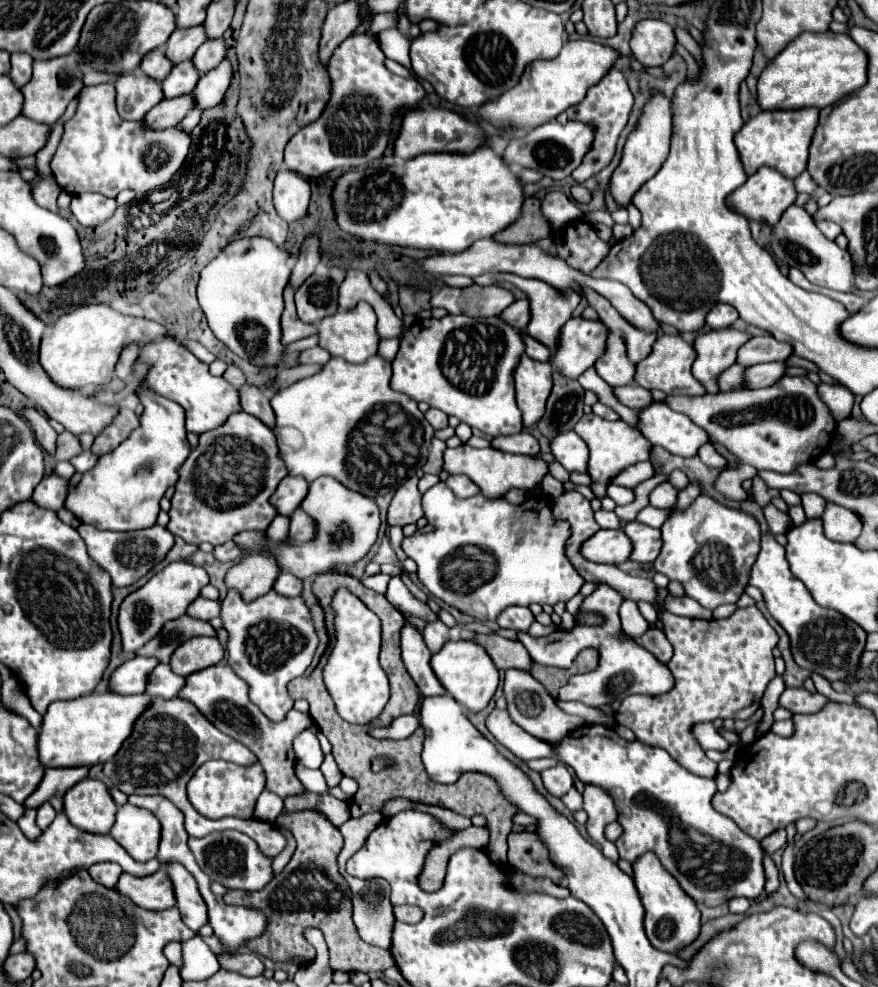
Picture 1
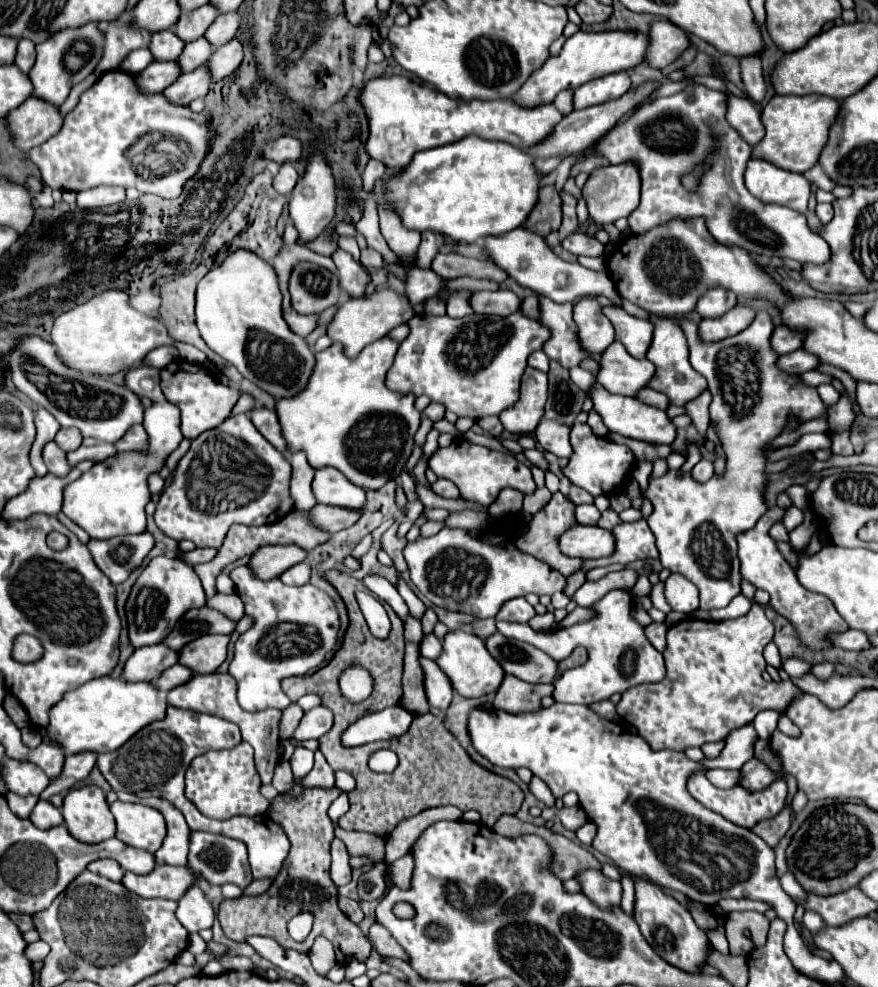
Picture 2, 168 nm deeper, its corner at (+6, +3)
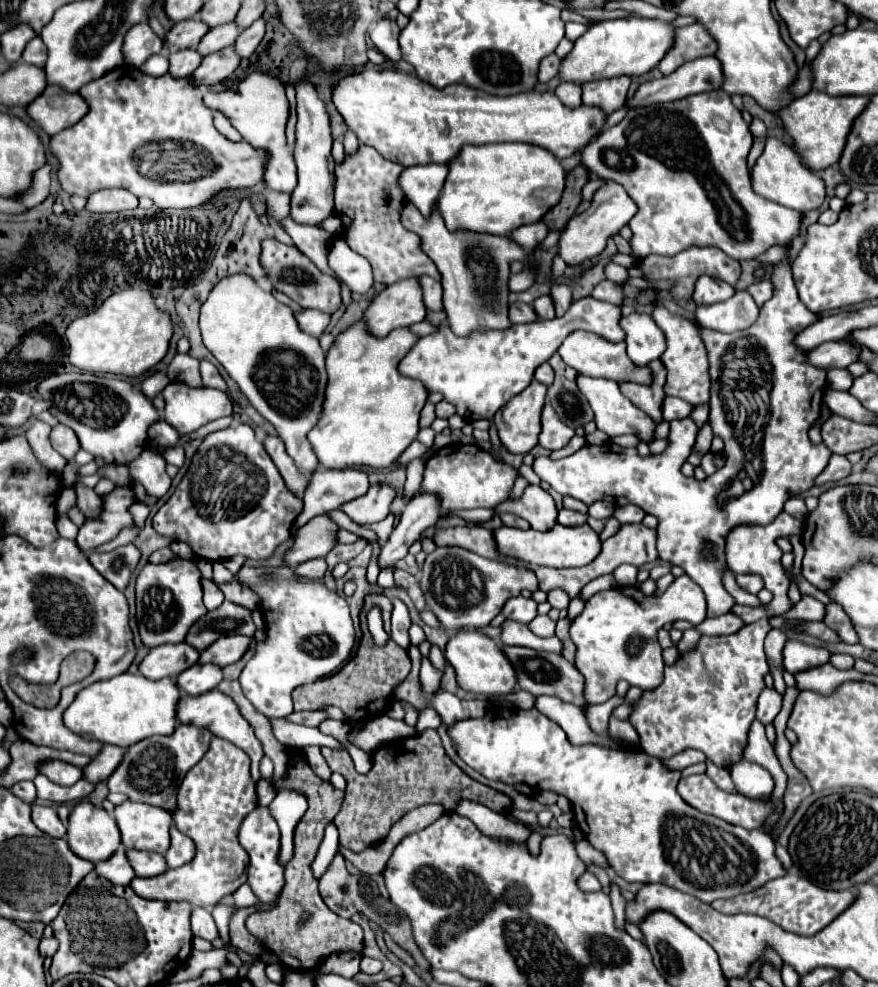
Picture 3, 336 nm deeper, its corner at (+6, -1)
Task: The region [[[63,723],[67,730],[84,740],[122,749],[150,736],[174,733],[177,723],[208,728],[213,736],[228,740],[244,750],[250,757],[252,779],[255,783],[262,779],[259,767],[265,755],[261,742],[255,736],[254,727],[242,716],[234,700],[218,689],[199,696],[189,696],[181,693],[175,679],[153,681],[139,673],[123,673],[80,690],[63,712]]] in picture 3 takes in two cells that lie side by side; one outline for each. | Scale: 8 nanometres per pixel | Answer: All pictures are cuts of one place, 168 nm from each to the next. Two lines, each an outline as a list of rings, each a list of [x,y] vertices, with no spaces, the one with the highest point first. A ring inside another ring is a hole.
[[[139,673],[119,674],[80,690],[63,712],[64,727],[84,740],[125,749],[150,736],[174,733],[177,703],[181,695],[175,679],[153,681]]]
[[[218,689],[210,690],[210,692],[199,696],[182,694],[177,703],[176,717],[177,723],[191,724],[199,728],[208,728],[213,736],[228,740],[231,744],[244,750],[250,757],[252,779],[255,780],[255,783],[258,783],[262,779],[259,767],[260,760],[265,755],[261,742],[255,736],[254,727],[247,722],[246,717],[242,716],[238,705],[234,703],[234,700],[230,696],[227,696],[224,692],[220,692]]]

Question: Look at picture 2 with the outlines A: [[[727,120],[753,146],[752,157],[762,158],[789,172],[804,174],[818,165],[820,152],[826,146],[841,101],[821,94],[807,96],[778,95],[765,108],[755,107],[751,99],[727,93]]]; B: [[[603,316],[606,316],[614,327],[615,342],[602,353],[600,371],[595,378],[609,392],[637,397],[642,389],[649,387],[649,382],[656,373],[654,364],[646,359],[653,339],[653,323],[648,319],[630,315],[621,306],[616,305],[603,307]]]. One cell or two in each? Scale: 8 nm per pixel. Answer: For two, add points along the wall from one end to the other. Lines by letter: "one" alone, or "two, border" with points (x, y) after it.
A: two, border (761, 108), (760, 117), (764, 124), (764, 134), (753, 147)
B: two, border (615, 341), (617, 340), (634, 357), (645, 359)

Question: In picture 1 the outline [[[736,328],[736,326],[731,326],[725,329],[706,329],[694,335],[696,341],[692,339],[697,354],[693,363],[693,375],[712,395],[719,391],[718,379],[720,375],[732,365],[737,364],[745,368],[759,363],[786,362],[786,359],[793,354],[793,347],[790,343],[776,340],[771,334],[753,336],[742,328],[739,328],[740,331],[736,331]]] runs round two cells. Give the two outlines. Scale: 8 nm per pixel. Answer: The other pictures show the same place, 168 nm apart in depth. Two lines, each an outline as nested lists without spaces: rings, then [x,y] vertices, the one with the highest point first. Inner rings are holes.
[[[736,326],[725,329],[706,329],[696,333],[692,344],[697,357],[693,363],[693,375],[712,395],[719,391],[718,379],[736,362],[737,351],[753,337],[750,332],[736,331]]]
[[[760,334],[739,347],[735,364],[745,368],[759,363],[786,362],[792,354],[793,347],[790,343],[776,340],[771,334]]]

